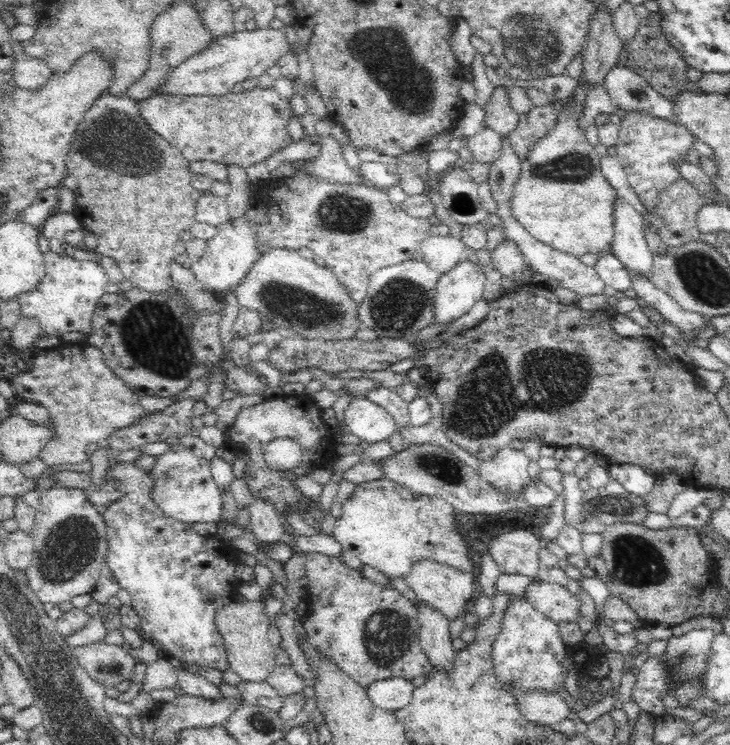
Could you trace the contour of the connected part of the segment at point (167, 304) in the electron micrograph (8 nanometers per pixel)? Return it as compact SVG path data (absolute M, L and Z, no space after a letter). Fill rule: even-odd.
M175 283L177 293L170 297L166 293L152 293L131 287L128 291L119 291L116 296L104 294L96 306L92 332L88 334L85 344L102 352L104 363L118 379L124 382L139 397L172 397L180 395L192 380L203 378L212 370L216 363L224 358L224 346L220 338L219 322L223 312L196 312L196 318L189 318L193 307L188 304L184 294L180 293Z

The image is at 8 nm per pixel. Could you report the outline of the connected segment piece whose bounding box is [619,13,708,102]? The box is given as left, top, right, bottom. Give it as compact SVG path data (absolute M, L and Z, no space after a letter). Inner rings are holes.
M650 13L645 19L641 19L640 24L638 26L638 30L636 32L636 36L632 38L632 40L626 40L619 54L619 65L628 67L635 71L636 74L644 77L650 86L654 87L660 95L666 97L666 99L671 100L676 96L679 92L696 92L696 93L708 93L703 92L701 88L696 86L694 81L691 81L686 74L686 66L688 62L681 57L681 54L674 48L666 37L664 33L661 31L661 15L659 13Z

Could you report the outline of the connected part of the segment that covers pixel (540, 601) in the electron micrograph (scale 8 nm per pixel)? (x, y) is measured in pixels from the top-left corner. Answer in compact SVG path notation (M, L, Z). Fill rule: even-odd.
M532 579L524 596L538 612L555 623L576 621L576 618L580 617L581 602L578 596L572 596L564 586L559 584Z

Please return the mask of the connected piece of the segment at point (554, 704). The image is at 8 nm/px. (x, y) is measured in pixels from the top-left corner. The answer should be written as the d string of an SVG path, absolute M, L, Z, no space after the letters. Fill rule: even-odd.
M536 691L517 696L518 708L528 721L551 727L568 718L571 712L568 701L567 696Z

